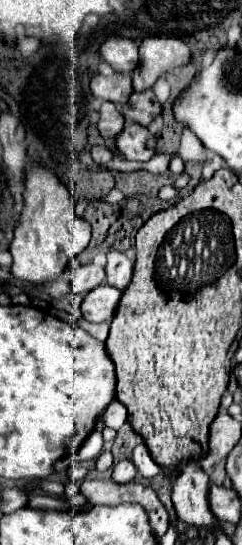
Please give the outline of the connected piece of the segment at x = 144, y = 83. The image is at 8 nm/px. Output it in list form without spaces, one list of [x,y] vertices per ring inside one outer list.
[[[145,37],[139,43],[139,65],[131,73],[133,89],[149,89],[161,73],[185,65],[189,57],[191,51],[181,39]]]

